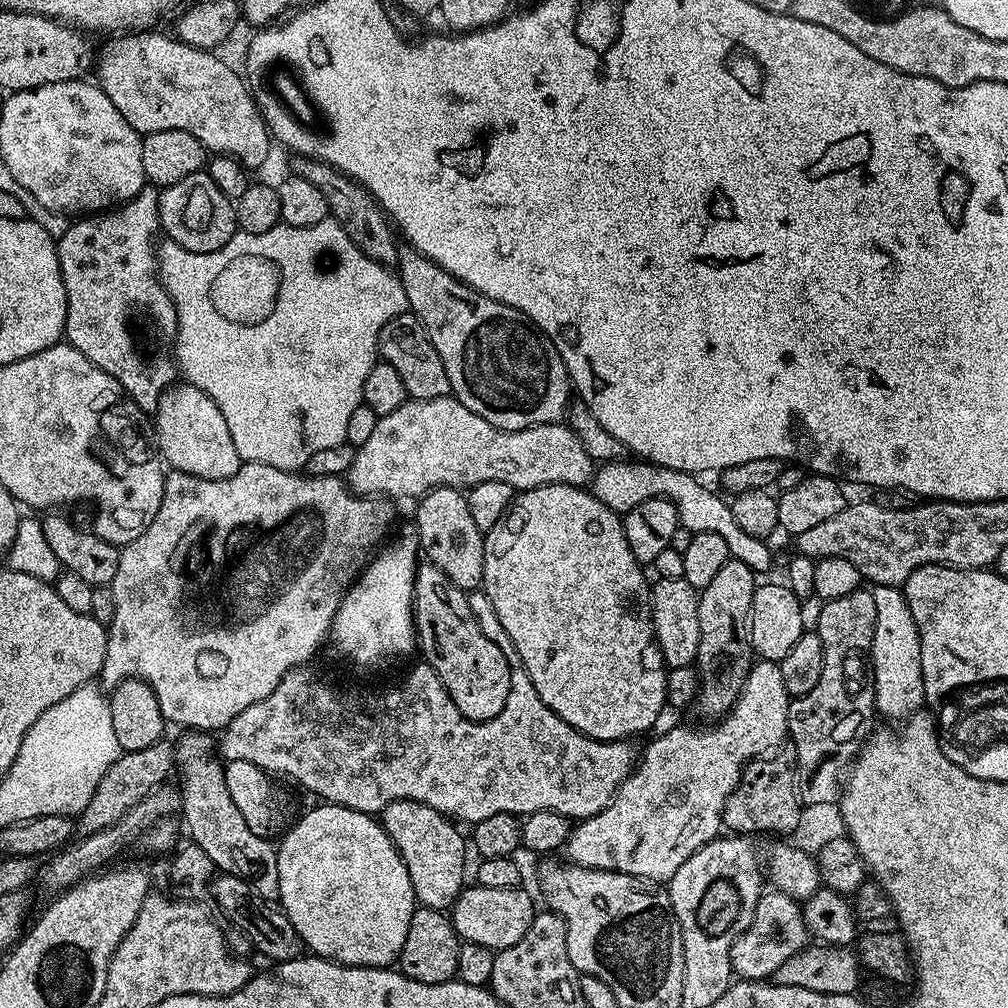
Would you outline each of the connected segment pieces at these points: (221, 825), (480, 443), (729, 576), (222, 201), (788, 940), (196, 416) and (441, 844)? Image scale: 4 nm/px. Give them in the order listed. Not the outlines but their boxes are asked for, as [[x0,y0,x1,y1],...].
[[174,730,279,901],[346,394,594,498],[694,558,757,721],[158,171,238,252],[730,890,810,982],[154,382,242,480],[378,800,466,909]]

